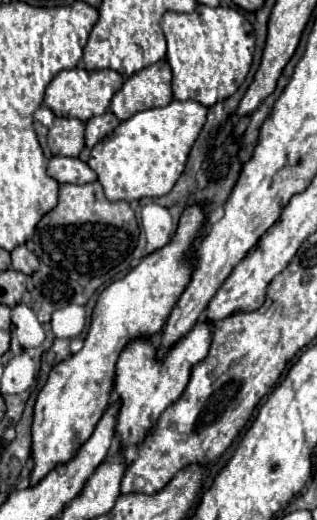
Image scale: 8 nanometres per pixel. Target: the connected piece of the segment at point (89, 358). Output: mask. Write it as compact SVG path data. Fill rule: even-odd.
M186 207L180 217L178 231L176 231L174 239L168 245L164 245L162 249L146 255L126 277L114 281L112 285L108 285L102 291L102 295L94 307L92 321L90 321L82 351L72 355L70 359L58 363L58 367L54 365L54 369L50 371L48 383L38 393L36 409L34 409L34 423L32 423L32 463L34 463L34 467L32 467L30 485L38 485L38 481L42 481L42 477L46 477L46 473L50 473L50 469L70 461L70 457L74 457L74 453L78 453L78 449L90 439L90 435L96 429L96 423L108 409L114 369L116 369L116 361L118 361L118 355L122 353L124 345L128 345L134 339L152 339L162 331L166 317L170 315L172 307L176 305L178 297L182 295L184 287L190 281L190 271L192 271L192 259L188 257L190 243L200 233L202 223L204 223L202 209Z

